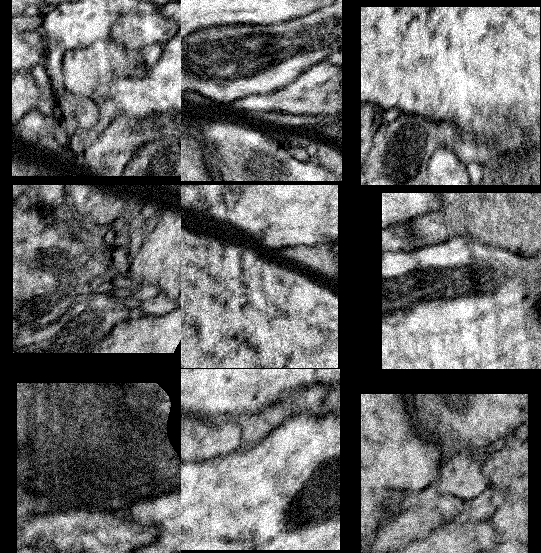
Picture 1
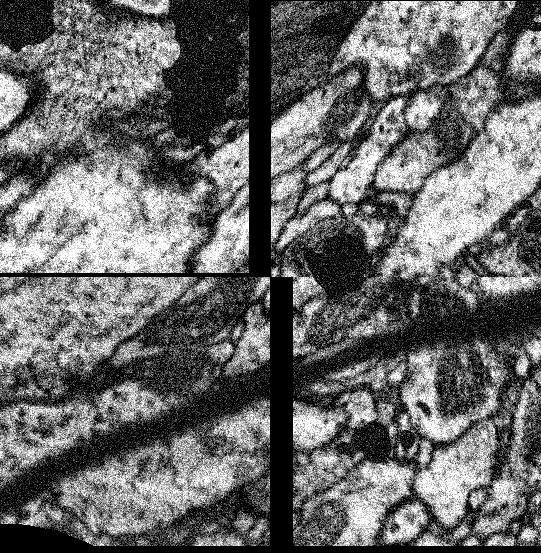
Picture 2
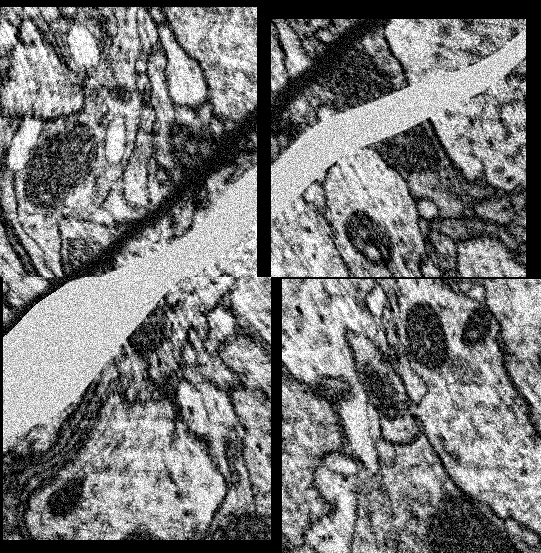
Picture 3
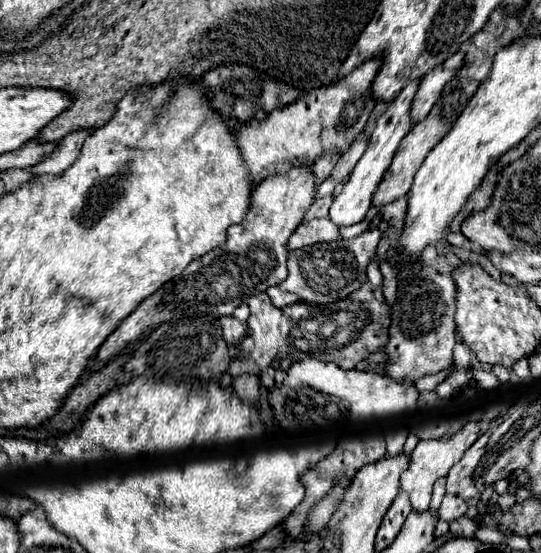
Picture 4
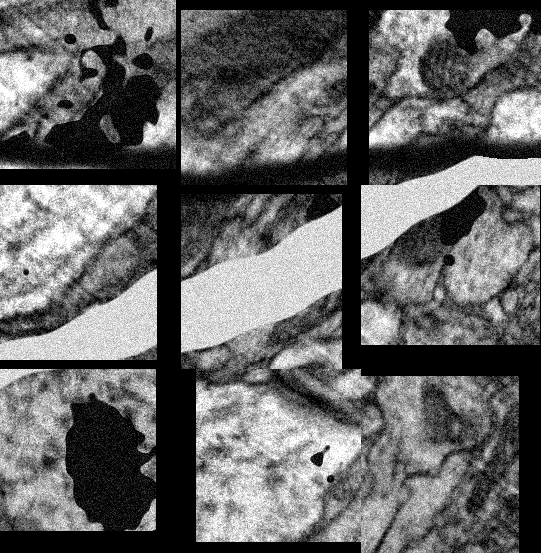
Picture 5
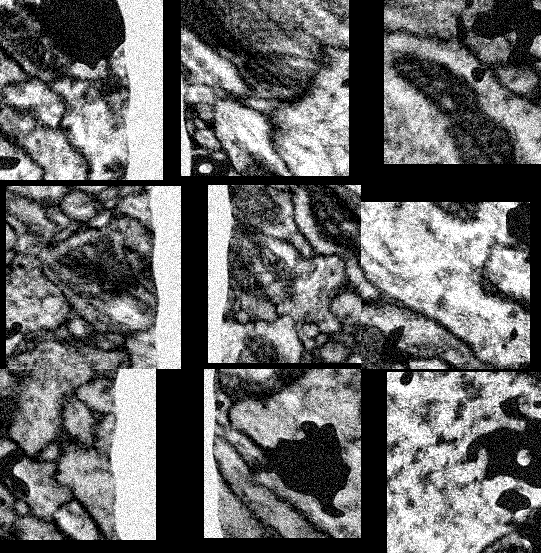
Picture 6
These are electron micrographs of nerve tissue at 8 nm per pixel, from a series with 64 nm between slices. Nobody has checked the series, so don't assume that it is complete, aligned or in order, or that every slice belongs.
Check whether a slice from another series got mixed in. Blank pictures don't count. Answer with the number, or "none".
3

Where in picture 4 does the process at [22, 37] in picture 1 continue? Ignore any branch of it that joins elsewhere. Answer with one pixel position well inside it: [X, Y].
[320, 231]

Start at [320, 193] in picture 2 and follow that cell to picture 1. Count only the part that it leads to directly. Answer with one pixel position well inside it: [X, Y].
[27, 23]

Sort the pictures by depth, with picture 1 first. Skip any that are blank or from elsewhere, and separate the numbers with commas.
1, 6, 5, 4, 2

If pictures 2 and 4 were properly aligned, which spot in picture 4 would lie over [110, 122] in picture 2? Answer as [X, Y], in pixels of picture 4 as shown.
[132, 102]

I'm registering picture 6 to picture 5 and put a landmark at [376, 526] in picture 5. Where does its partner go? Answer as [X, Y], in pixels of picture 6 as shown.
[97, 501]

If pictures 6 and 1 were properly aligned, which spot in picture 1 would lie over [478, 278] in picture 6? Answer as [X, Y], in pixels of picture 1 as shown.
[245, 192]

